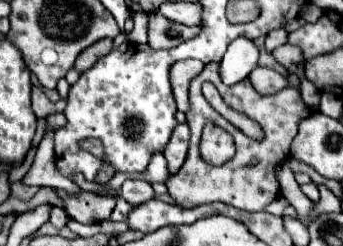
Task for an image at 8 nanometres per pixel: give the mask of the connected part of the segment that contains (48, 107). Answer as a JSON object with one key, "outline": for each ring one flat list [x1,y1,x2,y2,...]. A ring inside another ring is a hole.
{"outline":[[32,85,32,109,36,117,48,117,52,113,63,112,67,105,67,99,60,99,57,103,50,103,48,97,40,87]]}

